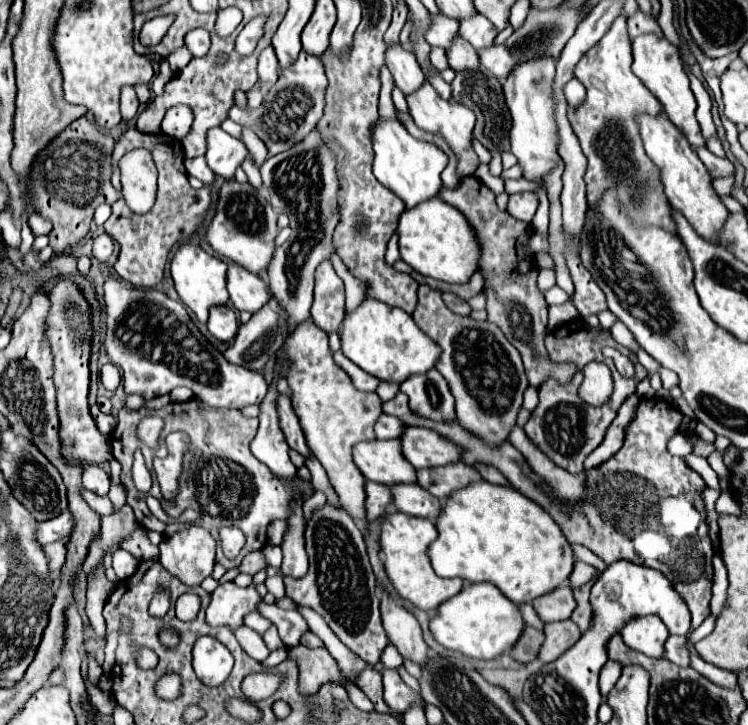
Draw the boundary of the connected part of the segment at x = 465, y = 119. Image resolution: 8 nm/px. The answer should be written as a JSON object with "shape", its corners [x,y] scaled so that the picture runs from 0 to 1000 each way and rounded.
{"shape":[[[566,112],[563,123],[557,123],[557,128],[549,128],[544,134],[544,145],[547,145],[547,156],[549,156],[557,175],[590,186],[603,200],[606,211],[614,217],[611,241],[614,244],[632,241],[638,228],[640,228],[638,214],[630,208],[630,181],[635,175],[635,156],[627,148],[622,148],[622,145],[616,145],[611,139],[590,137],[587,128],[579,123],[579,117],[574,117],[574,112]]]}

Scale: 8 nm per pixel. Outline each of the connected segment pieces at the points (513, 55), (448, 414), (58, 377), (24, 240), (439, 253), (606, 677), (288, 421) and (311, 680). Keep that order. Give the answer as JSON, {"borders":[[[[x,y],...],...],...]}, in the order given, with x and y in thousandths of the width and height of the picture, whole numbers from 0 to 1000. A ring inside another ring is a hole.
{"borders":[[[[747,10],[734,12],[734,15],[715,15],[710,12],[699,37],[686,43],[686,48],[670,62],[670,65],[656,65],[656,68],[640,68],[640,79],[643,79],[643,92],[648,92],[651,98],[656,98],[664,109],[672,109],[680,103],[680,98],[705,81],[713,81],[715,76],[726,76],[734,73],[739,79],[747,79],[750,68],[755,65],[755,59],[761,57],[761,51],[769,46],[771,34],[777,26],[777,12],[761,12],[761,15],[750,15]]],[[[584,509],[547,520],[541,528],[536,528],[536,539],[547,548],[547,561],[557,572],[579,581],[608,578],[606,545],[598,534],[598,526]]],[[[79,388],[68,404],[68,432],[63,437],[63,465],[74,492],[74,531],[76,531],[76,561],[82,575],[82,606],[84,606],[84,628],[108,641],[135,641],[146,636],[148,614],[143,603],[138,603],[119,572],[119,487],[122,487],[122,448],[119,448],[119,421],[111,412],[108,401],[98,388]]],[[[33,310],[33,313],[28,313],[28,341],[25,341],[25,346],[28,346],[28,352],[33,354],[39,346],[41,346],[41,335],[44,335],[44,321],[41,321],[41,316],[39,316],[39,310]]],[[[587,272],[571,274],[552,288],[539,291],[533,299],[531,324],[536,357],[563,379],[590,385],[595,390],[624,390],[638,374],[640,335],[630,310],[624,310],[624,302],[611,294],[608,286]]],[[[811,912],[811,917],[803,923],[801,948],[803,948],[803,959],[806,959],[806,967],[811,967],[811,959],[814,959],[814,953],[820,950],[820,945],[825,942],[828,931],[830,931],[830,917],[828,917],[828,914]]],[[[373,542],[370,550],[368,550],[368,561],[370,561],[370,575],[373,575],[373,586],[376,586],[376,594],[384,606],[384,614],[394,622],[400,622],[405,630],[413,630],[416,622],[408,611],[408,600],[402,594],[402,586],[400,586],[400,578],[394,572],[394,567],[389,564],[389,553],[384,545]]],[[[389,892],[386,906],[397,912],[400,931],[402,931],[402,953],[421,956],[437,939],[453,939],[456,926],[451,912],[434,892],[413,895],[413,892]]]]}

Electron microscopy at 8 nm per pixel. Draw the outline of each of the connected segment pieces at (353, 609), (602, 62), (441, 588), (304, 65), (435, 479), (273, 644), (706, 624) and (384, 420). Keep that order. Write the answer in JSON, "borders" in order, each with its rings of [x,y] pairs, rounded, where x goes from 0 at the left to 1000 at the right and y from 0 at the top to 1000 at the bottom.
{"borders":[[[[432,697],[424,702],[408,730],[408,754],[413,766],[413,788],[402,799],[378,796],[384,823],[397,834],[424,843],[443,870],[491,917],[501,917],[509,909],[520,879],[507,848],[507,823],[501,793],[493,779],[493,768],[485,749],[485,735],[475,724],[472,713],[453,697]]],[[[828,21],[803,57],[798,57],[798,62],[793,62],[769,90],[769,106],[782,117],[785,137],[774,150],[761,150],[761,167],[787,222],[782,239],[785,277],[787,283],[795,283],[809,261],[825,258],[828,274],[852,308],[884,310],[902,321],[902,308],[897,305],[892,272],[881,250],[881,233],[865,217],[852,170],[846,167],[849,156],[884,156],[884,142],[844,98],[844,87],[838,23]]],[[[533,705],[517,708],[517,713],[509,721],[507,752],[515,766],[512,779],[515,779],[520,801],[539,826],[549,829],[555,837],[568,840],[568,843],[584,840],[595,826],[611,821],[619,812],[619,799],[590,799],[576,785],[576,777],[571,768],[571,754],[574,754],[574,746],[579,746],[582,741],[584,741],[584,735],[582,735],[579,719],[563,716],[563,713],[549,713],[549,710],[533,708]]],[[[405,70],[400,76],[400,81],[373,103],[373,112],[360,123],[360,128],[346,150],[328,153],[328,150],[320,150],[311,145],[311,150],[306,150],[306,164],[320,172],[336,175],[344,183],[344,189],[357,200],[362,214],[370,214],[370,211],[392,203],[432,161],[434,128],[437,128],[437,117],[440,117],[432,95],[434,92],[429,90],[429,79],[421,79],[421,76],[413,76]]],[[[616,636],[600,639],[587,647],[560,647],[557,650],[557,666],[566,674],[571,674],[576,683],[582,683],[587,691],[595,691],[595,686],[600,686],[606,674],[616,674],[643,661],[646,658],[632,644]]],[[[362,862],[362,865],[360,865],[354,873],[352,873],[352,881],[354,881],[354,887],[357,887],[357,892],[360,892],[361,898],[366,898],[368,895],[380,891],[368,862]]],[[[948,848],[948,851],[945,851],[945,854],[943,854],[943,857],[940,857],[940,859],[937,859],[926,873],[924,873],[924,881],[921,881],[921,884],[929,890],[934,881],[945,879],[945,876],[953,870],[953,865],[956,865],[956,851]]],[[[509,572],[504,578],[504,583],[501,583],[504,606],[531,606],[531,603],[536,603],[539,592],[541,592],[539,581],[533,581],[533,578],[523,575],[523,572]]]]}

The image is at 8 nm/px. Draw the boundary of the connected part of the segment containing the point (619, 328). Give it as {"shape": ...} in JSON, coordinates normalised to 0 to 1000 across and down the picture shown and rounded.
{"shape":[[[829,441],[822,444],[822,447],[817,451],[816,458],[822,470],[842,481],[844,484],[848,486],[854,480],[854,476],[849,470],[845,459]]]}

